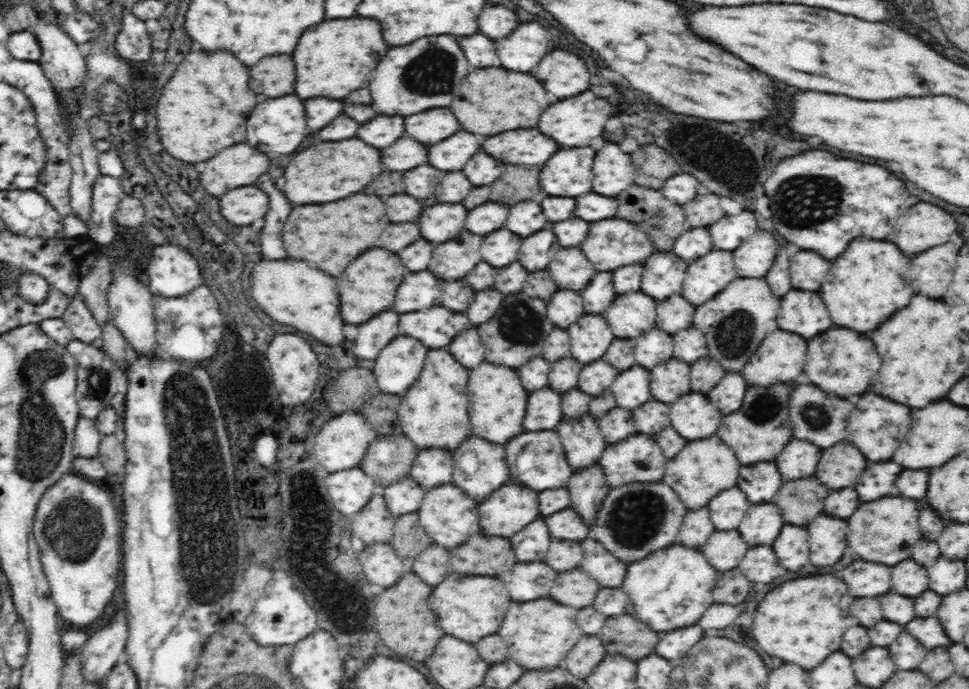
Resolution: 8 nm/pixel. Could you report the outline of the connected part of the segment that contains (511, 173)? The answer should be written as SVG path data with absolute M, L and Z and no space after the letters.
M504 168L504 174L490 186L490 200L514 206L516 202L532 198L532 184L538 188L538 172L536 168Z

